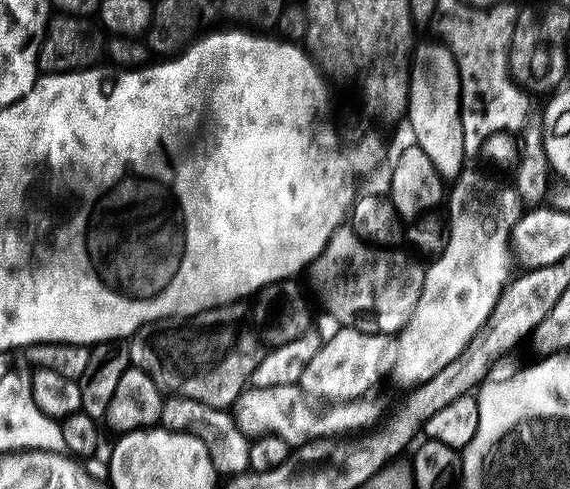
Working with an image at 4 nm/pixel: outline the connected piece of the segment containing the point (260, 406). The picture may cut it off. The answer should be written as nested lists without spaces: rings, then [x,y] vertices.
[[[296,384],[248,386],[235,399],[233,414],[235,424],[241,429],[241,433],[249,437],[276,435],[294,449],[303,446],[304,443],[311,443],[315,439],[335,439],[346,436],[348,433],[363,433],[374,428],[380,422],[379,403],[371,398],[351,399],[348,403],[324,406],[322,415],[315,408],[318,406],[303,394],[303,388]]]

